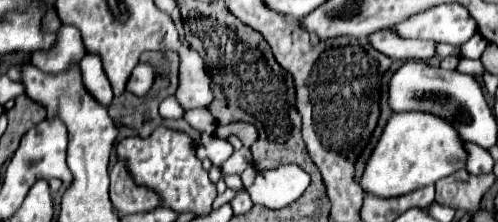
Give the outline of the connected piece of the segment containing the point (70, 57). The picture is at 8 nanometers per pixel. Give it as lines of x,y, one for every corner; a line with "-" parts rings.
62,25
58,31
58,47
54,47
54,55
38,53
38,55
30,57
30,61
34,67
40,67
40,71
62,73
70,65
80,63
84,55
86,55
86,49
84,49
84,43
78,35
78,29

